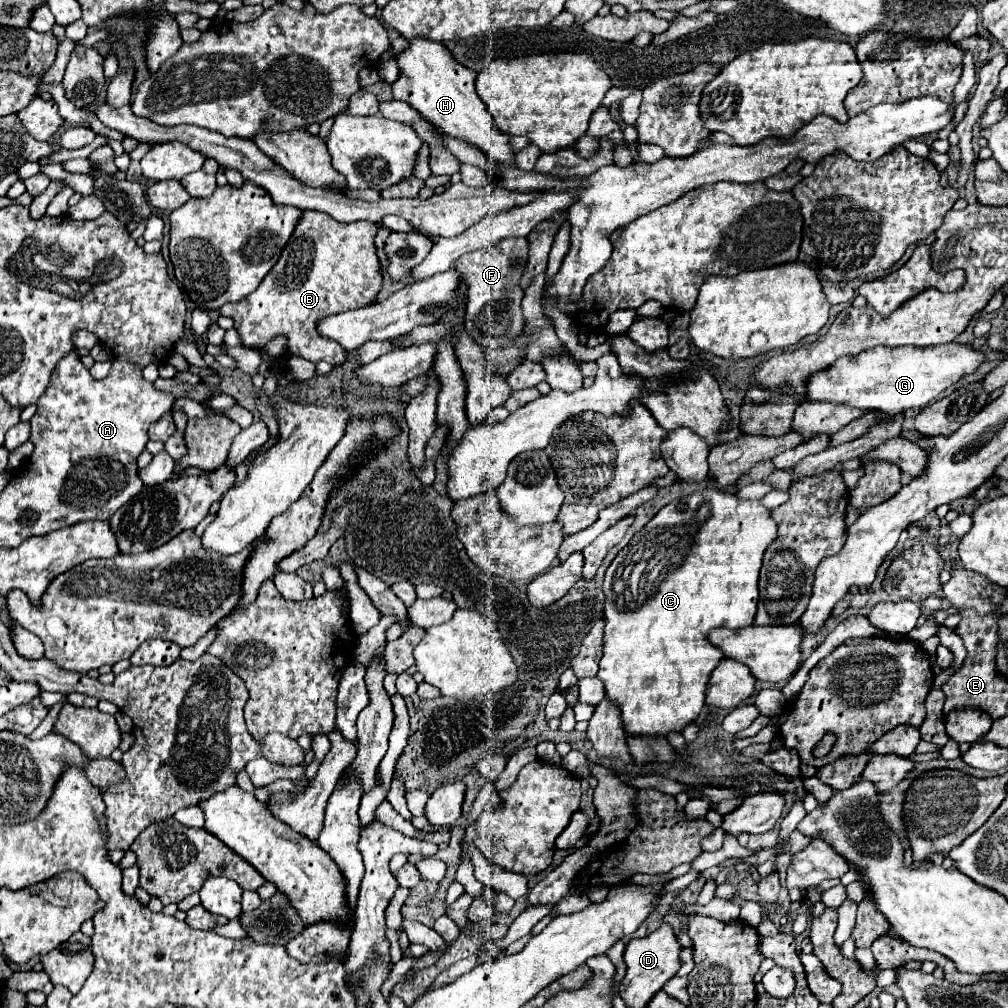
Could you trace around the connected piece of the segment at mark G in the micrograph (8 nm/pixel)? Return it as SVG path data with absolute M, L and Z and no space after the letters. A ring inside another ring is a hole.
M938 344L928 348L872 348L856 360L840 358L832 368L812 376L808 384L808 400L832 400L832 404L856 404L856 408L886 414L928 406L938 394L958 380L974 374L984 362L984 354L968 344Z

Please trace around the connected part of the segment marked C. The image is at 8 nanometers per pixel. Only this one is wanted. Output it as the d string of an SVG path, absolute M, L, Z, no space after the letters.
M702 488L692 492L690 496L678 498L670 504L666 504L634 538L626 548L618 552L618 556L612 560L606 576L604 576L604 594L606 594L606 610L604 610L604 644L602 644L602 660L598 678L604 682L606 694L610 700L616 700L622 710L624 730L628 734L636 736L660 736L666 738L668 732L680 732L686 724L694 722L694 718L700 714L704 706L704 688L708 684L708 676L712 668L724 658L720 650L716 650L712 644L708 644L706 634L710 628L726 626L726 628L744 628L754 622L756 604L758 604L758 576L762 568L762 558L768 548L768 544L776 542L778 538L778 524L772 518L772 510L766 508L760 500L740 500L736 494L718 490L718 488Z

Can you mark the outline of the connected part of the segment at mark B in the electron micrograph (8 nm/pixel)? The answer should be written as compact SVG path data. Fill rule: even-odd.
M304 212L280 260L266 274L256 292L236 304L224 304L220 314L234 320L234 330L240 334L240 342L246 348L262 350L272 338L286 336L284 356L300 356L314 364L324 360L332 366L342 366L348 350L320 336L316 326L326 316L366 308L376 302L376 294L382 288L374 246L376 234L376 224L342 224L324 216L324 212Z

